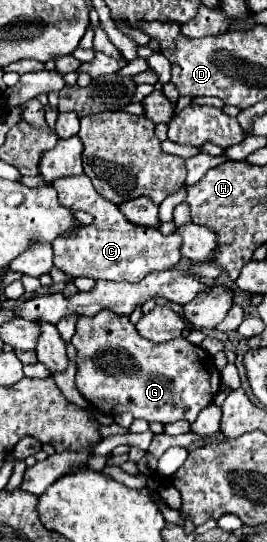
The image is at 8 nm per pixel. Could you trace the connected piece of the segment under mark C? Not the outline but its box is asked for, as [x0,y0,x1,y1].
[52,176,180,282]

